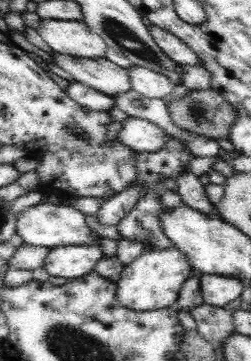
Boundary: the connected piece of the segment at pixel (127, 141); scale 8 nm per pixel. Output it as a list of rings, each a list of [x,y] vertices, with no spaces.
[[[128,117],[117,139],[138,153],[160,150],[168,135],[157,124],[142,118]]]

